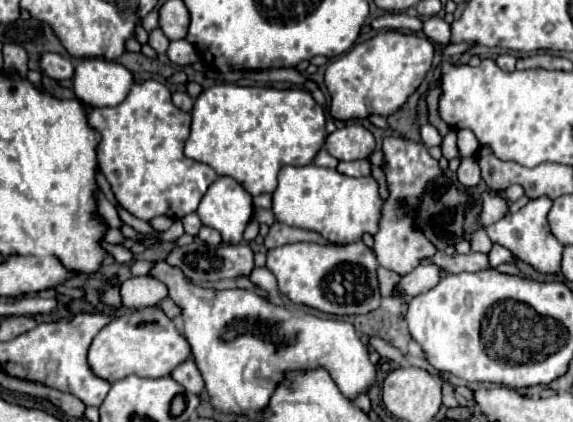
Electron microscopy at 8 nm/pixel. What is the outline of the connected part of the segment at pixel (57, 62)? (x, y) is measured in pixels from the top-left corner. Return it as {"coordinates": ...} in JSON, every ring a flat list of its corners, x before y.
{"coordinates":[[45,53,45,55,41,55,39,65,41,65,43,73,49,75,49,77,53,77,55,81,73,79,73,73,75,73,75,65,67,57,61,57,57,53]]}

